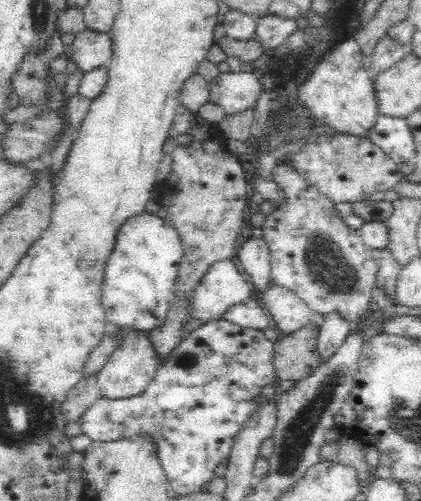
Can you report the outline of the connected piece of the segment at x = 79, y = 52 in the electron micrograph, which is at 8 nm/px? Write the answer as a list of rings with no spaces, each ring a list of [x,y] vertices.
[[[88,28],[75,34],[70,47],[70,57],[83,73],[107,66],[113,52],[109,32],[97,32]]]

